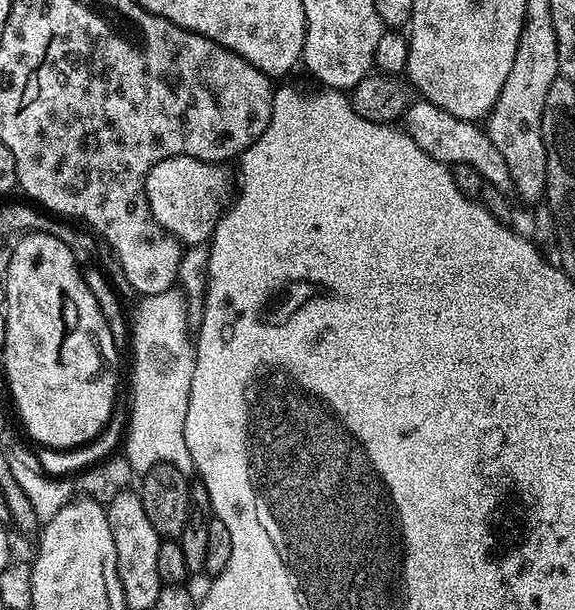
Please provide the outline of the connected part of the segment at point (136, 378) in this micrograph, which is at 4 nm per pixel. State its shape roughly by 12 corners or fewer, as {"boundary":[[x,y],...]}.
{"boundary":[[173,287],[130,317],[122,453],[136,475],[192,469],[196,346]]}

